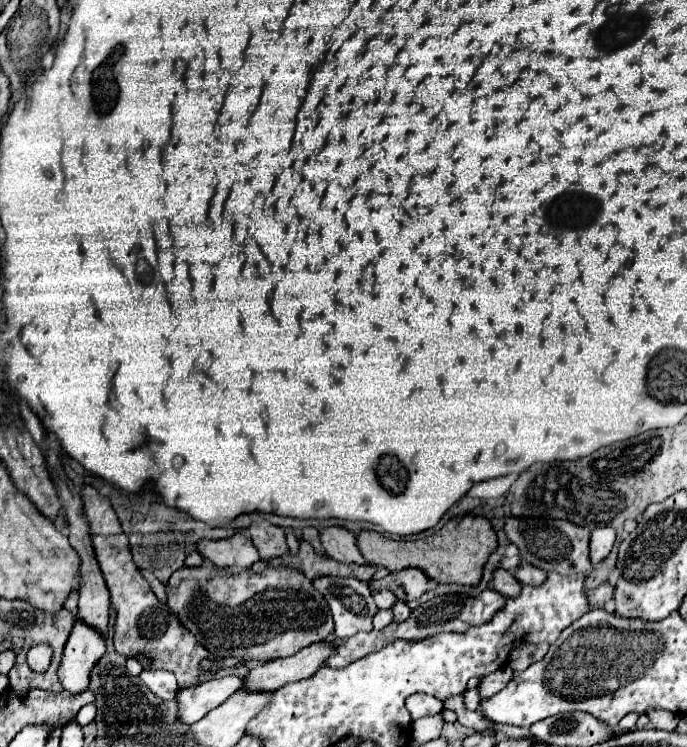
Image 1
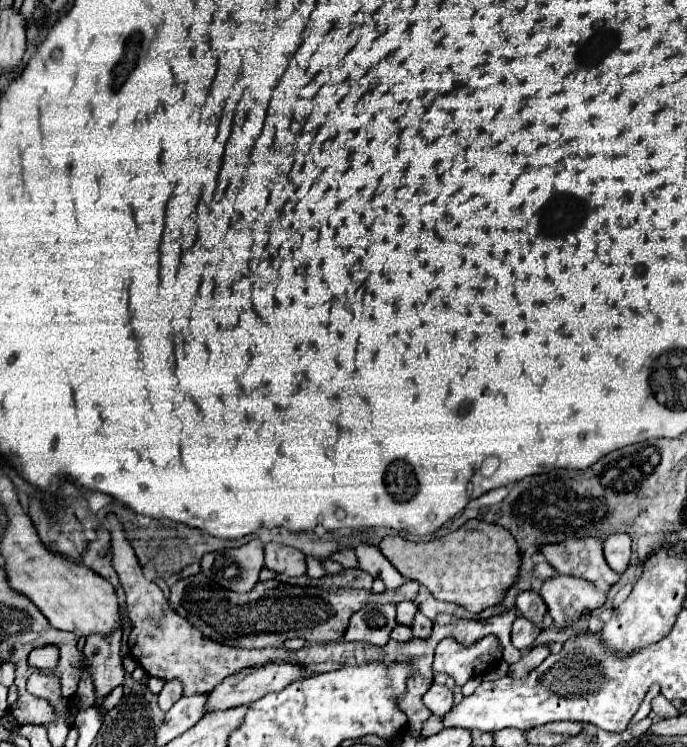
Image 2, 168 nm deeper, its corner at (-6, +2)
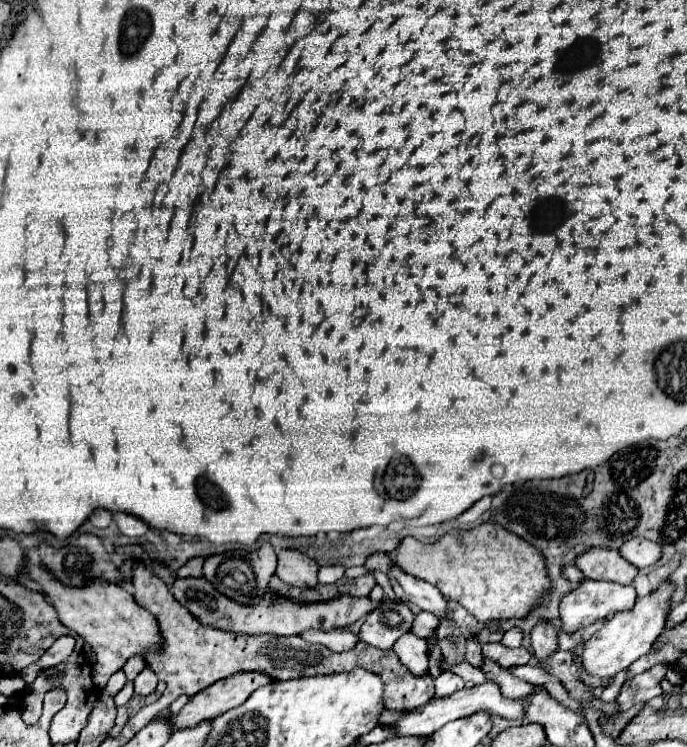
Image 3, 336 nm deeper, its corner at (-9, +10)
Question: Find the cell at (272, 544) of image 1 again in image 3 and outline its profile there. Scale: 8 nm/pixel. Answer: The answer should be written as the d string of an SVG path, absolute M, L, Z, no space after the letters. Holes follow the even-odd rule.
M283 548L277 554L277 576L293 586L315 586L317 584L317 562L299 550Z

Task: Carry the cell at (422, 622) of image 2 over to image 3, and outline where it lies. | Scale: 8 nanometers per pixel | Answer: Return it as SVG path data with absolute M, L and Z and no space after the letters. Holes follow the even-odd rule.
M433 634L433 636L429 638L427 646L429 646L429 668L431 668L431 674L437 678L437 676L443 672L443 668L441 668L441 664L443 664L443 652L441 652L437 634Z

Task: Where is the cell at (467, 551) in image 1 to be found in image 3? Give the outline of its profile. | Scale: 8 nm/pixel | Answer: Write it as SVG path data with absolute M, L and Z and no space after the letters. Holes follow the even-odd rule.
M483 522L481 526L475 526L475 528L463 530L463 532L447 532L433 544L423 544L423 542L407 536L401 540L399 548L395 550L395 562L403 572L437 586L445 598L457 600L479 622L503 620L503 618L523 618L523 616L527 616L527 612L535 604L535 600L541 598L549 590L545 560L539 554L539 550L535 550L533 544L527 544L523 538L505 530L497 522Z

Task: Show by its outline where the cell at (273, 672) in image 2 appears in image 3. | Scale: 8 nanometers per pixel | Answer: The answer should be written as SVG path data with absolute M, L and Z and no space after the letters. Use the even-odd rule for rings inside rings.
M263 672L233 674L195 694L177 714L171 716L171 720L175 728L197 726L203 720L213 720L219 714L243 704L259 686L265 686L269 682L271 678Z

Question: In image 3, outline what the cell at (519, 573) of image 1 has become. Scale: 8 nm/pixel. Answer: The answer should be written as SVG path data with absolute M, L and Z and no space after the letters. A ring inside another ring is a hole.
M583 580L577 590L571 590L563 594L561 604L559 604L559 614L561 614L561 630L565 634L573 634L581 626L589 626L595 620L607 618L619 610L629 610L635 604L635 588L633 586L623 586L617 582L605 582L605 580Z

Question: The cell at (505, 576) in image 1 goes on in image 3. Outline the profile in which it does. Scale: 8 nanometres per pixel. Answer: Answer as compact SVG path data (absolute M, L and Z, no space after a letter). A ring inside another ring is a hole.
M539 620L531 632L531 644L539 660L547 658L557 648L557 628L549 620Z

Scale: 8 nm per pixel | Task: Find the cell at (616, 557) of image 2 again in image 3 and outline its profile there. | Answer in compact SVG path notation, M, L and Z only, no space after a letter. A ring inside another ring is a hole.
M629 538L621 544L619 554L637 568L649 568L661 558L661 546L647 540L647 538Z

